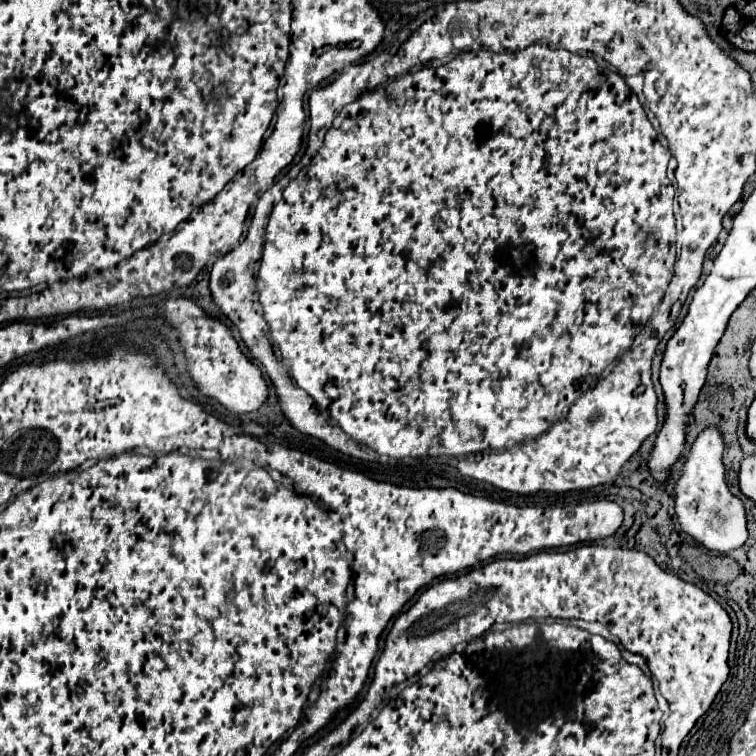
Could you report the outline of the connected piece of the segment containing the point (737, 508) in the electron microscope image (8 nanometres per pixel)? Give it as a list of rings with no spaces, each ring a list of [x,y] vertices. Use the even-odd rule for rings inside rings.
[[[716,427],[704,429],[698,439],[694,441],[690,455],[684,463],[682,475],[674,485],[674,499],[676,499],[676,517],[682,531],[696,543],[710,551],[730,553],[746,543],[746,511],[738,497],[734,497],[724,479],[724,465],[722,465],[722,451],[724,441]]]

